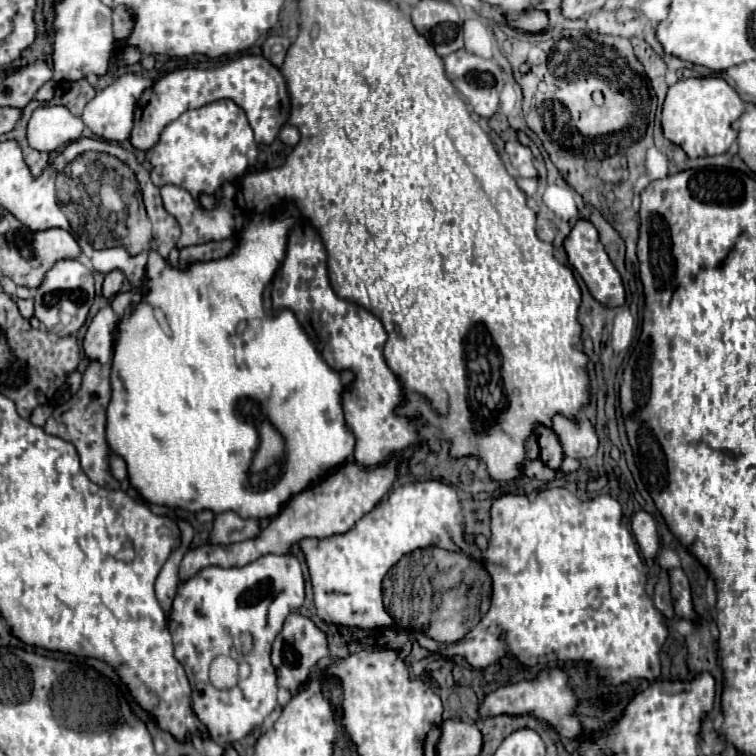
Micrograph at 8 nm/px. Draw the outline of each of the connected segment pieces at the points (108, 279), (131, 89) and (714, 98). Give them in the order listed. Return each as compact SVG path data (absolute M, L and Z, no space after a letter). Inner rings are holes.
M114 269L110 271L106 277L104 277L104 283L102 283L102 295L106 299L112 299L114 295L120 293L120 287L122 287L122 281L124 281L124 273Z
M128 73L128 75L118 77L112 85L108 85L106 89L102 89L94 99L90 99L86 103L84 113L82 113L84 125L96 137L100 137L104 141L116 141L116 143L126 141L130 137L130 131L132 131L132 119L134 119L136 101L140 99L140 95L144 93L144 89L148 89L150 85L152 85L152 79L150 77L142 77L142 75Z
M722 77L680 79L668 89L662 105L662 131L668 141L684 149L690 159L720 155L736 141L732 121L744 113L744 101Z

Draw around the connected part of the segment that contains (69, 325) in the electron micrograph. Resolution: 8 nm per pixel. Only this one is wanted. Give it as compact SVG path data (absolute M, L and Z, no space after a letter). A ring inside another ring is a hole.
M64 259L64 261L58 261L48 271L44 283L36 289L34 315L48 331L56 335L72 335L80 331L82 325L86 323L92 303L94 303L92 269L86 267L80 259Z

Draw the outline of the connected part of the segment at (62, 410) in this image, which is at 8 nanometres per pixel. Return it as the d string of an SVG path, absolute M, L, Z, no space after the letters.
M90 361L90 365L84 371L80 391L76 393L76 397L62 403L62 407L60 405L54 407L50 419L44 425L44 431L74 443L74 447L78 449L82 469L94 483L98 483L100 487L106 487L106 489L120 489L120 483L110 473L110 449L108 449L108 443L106 443L106 437L104 437L108 395L100 393L100 389L110 389L110 381L108 381L110 369L112 369L110 363L102 365L98 361Z

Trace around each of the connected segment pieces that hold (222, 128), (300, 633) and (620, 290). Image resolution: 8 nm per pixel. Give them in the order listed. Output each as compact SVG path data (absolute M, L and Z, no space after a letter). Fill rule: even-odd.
M220 99L198 109L190 109L174 123L168 123L162 129L158 143L146 151L146 159L152 165L150 179L156 187L176 185L198 199L198 195L204 193L218 193L222 183L234 181L252 171L258 165L258 145L242 107L232 99Z
M290 613L284 623L284 629L278 633L278 637L272 645L272 663L276 667L278 685L296 693L298 687L308 681L316 663L324 657L332 657L332 651L328 649L326 635L308 617L302 617L298 613Z
M578 221L574 225L574 229L570 231L570 235L566 237L564 247L566 247L570 263L576 267L576 271L580 273L580 277L584 279L584 283L588 285L588 289L590 289L590 293L596 301L600 301L606 307L618 307L618 305L624 303L626 293L624 293L624 287L622 287L622 279L620 279L618 271L614 269L614 265L610 263L604 247L598 239L598 233L596 233L596 229L592 227L590 221Z

